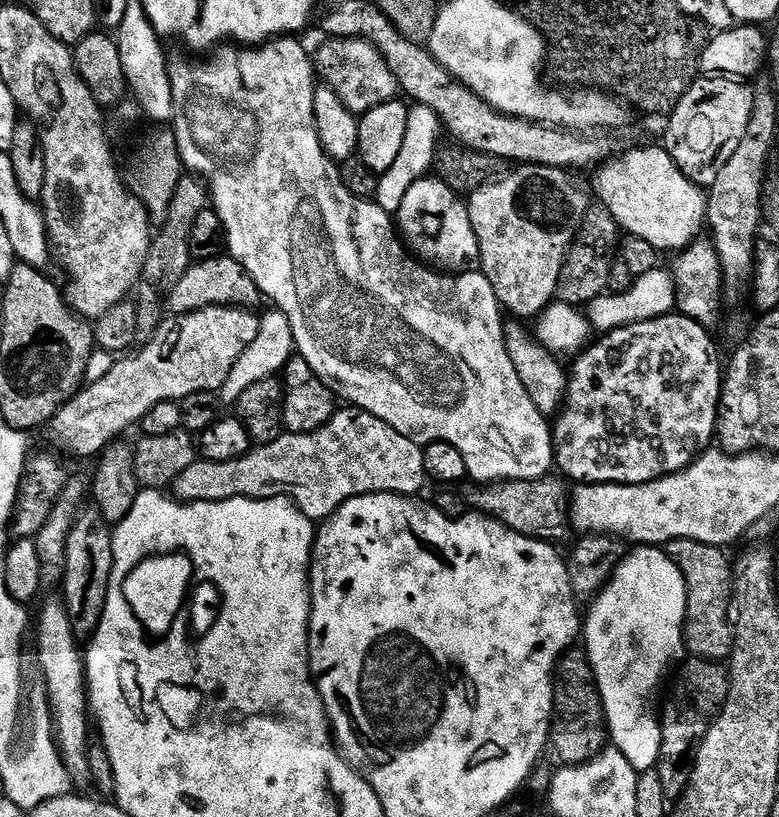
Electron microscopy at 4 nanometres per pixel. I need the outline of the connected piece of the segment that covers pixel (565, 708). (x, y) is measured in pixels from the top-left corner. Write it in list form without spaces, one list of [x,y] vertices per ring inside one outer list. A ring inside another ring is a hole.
[[[573,646],[560,658],[555,675],[576,676],[573,680],[555,681],[552,690],[552,727],[550,729],[551,747],[556,747],[560,755],[560,764],[584,764],[603,752],[610,740],[610,733],[604,719],[604,703],[596,685],[596,676],[592,673],[590,658],[583,647]]]

